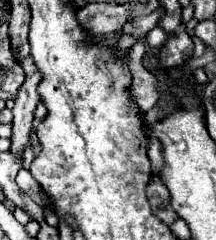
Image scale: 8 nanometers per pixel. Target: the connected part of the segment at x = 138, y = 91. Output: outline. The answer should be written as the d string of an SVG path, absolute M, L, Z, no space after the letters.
M136 43L128 51L128 57L126 57L126 65L128 65L130 75L132 75L130 93L132 93L132 97L138 103L142 113L152 109L156 105L156 101L160 99L160 93L156 89L156 77L150 71L146 71L142 65L144 51L146 51L146 47L142 43Z

